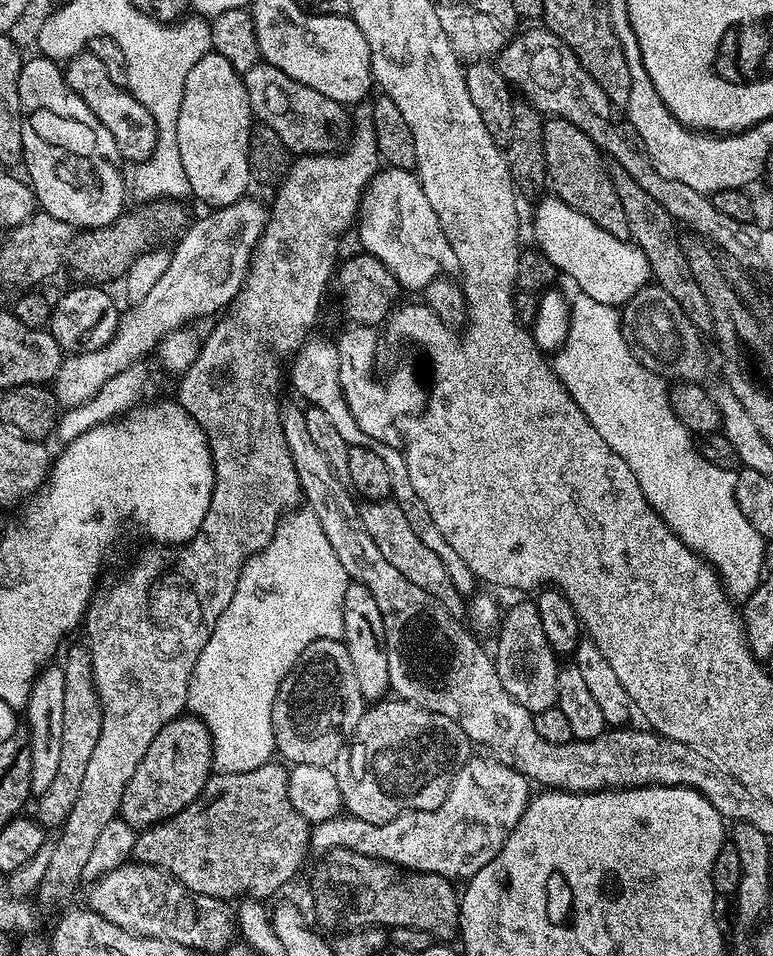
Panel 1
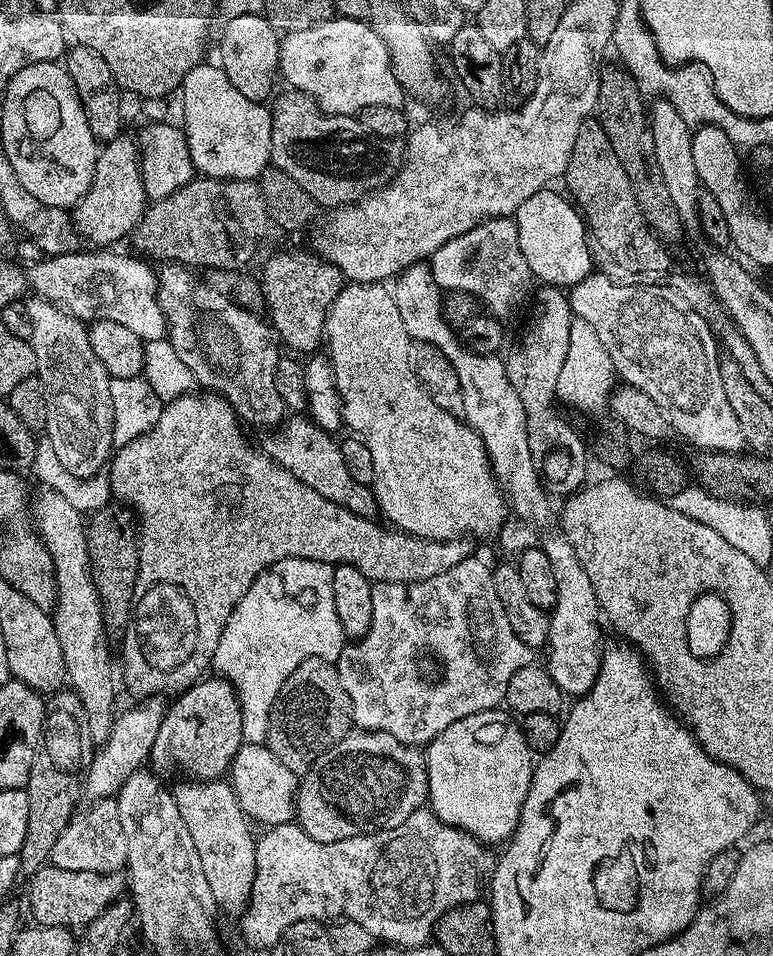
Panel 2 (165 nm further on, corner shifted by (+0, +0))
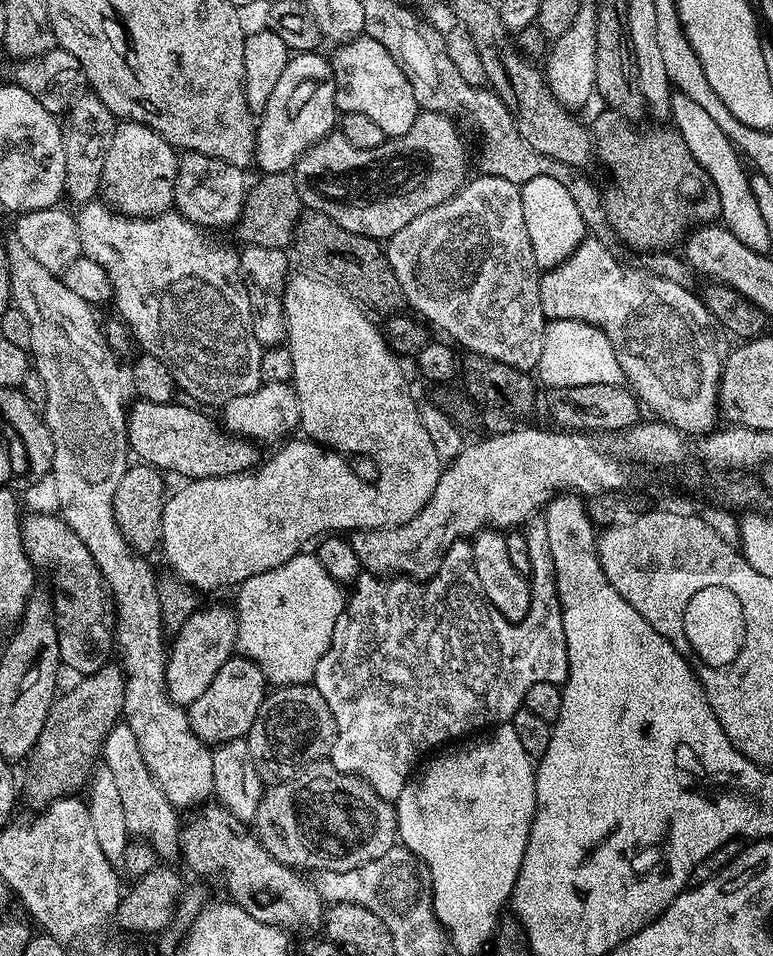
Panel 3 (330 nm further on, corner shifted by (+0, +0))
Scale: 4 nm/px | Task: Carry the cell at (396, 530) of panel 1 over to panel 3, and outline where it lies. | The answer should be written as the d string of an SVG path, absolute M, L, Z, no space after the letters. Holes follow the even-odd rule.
M137 399L137 404L127 409L128 418L128 447L131 455L137 461L145 464L153 464L155 468L160 469L165 474L177 472L178 475L184 476L188 480L205 480L211 476L236 476L240 472L247 472L253 466L259 465L262 455L253 441L235 434L229 434L218 427L207 416L207 411L201 410L199 407L191 406L187 408L179 402L171 402L168 404L159 404L143 399Z

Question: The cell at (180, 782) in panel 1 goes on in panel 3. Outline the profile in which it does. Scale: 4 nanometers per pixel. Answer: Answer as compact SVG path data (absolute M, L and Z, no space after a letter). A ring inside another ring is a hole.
M234 654L224 663L222 670L214 674L214 682L206 686L203 694L187 705L188 721L194 734L209 746L244 740L254 726L254 718L258 718L268 687L268 679L249 656Z

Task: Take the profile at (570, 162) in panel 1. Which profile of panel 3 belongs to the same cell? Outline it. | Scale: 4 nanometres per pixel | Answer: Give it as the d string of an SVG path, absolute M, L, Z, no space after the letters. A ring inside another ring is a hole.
M608 106L590 120L590 131L598 160L608 167L612 175L612 189L603 193L605 212L613 233L620 235L632 248L641 248L644 254L657 250L668 250L676 239L679 241L689 230L697 226L708 226L720 220L720 199L714 182L710 182L710 174L694 162L694 154L682 142L679 132L672 126L656 126L647 136L644 132L636 132L637 125L625 120L617 109Z

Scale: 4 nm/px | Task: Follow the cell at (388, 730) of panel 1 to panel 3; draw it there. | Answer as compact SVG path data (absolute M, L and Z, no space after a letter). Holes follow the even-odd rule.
M328 758L308 765L293 780L271 785L260 797L254 832L275 860L297 870L354 870L398 844L393 801L383 800L365 780L338 770Z

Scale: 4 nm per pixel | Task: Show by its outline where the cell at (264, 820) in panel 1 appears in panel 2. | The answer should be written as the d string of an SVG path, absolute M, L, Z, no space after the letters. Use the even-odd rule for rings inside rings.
M43 866L35 871L31 880L26 908L27 911L28 908L32 911L32 916L36 919L33 921L40 926L83 929L90 921L97 920L115 900L121 899L126 892L126 880L120 872L87 872Z

